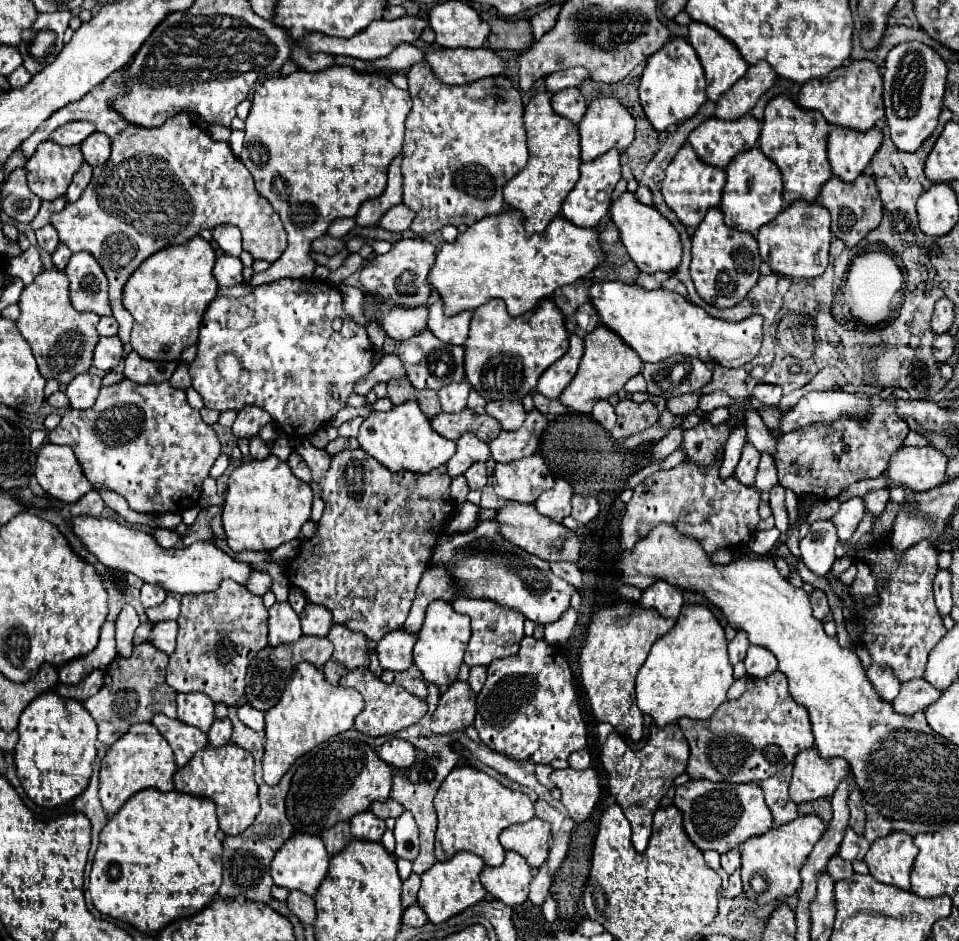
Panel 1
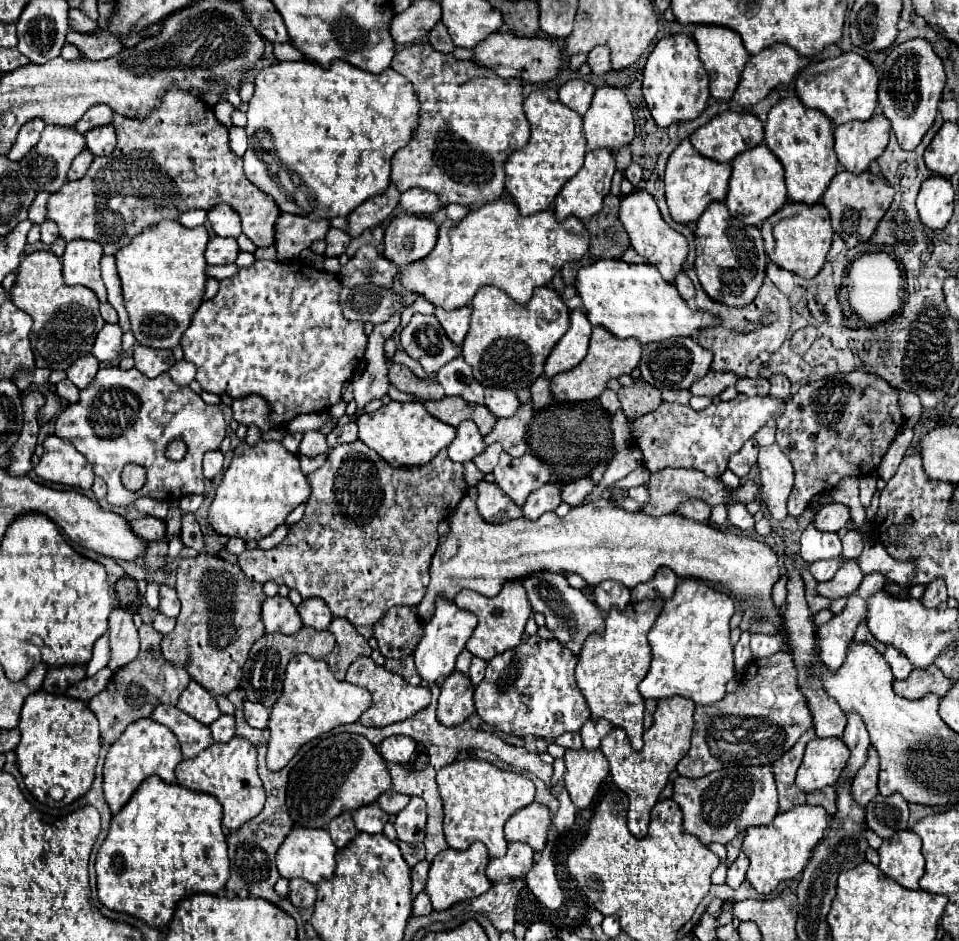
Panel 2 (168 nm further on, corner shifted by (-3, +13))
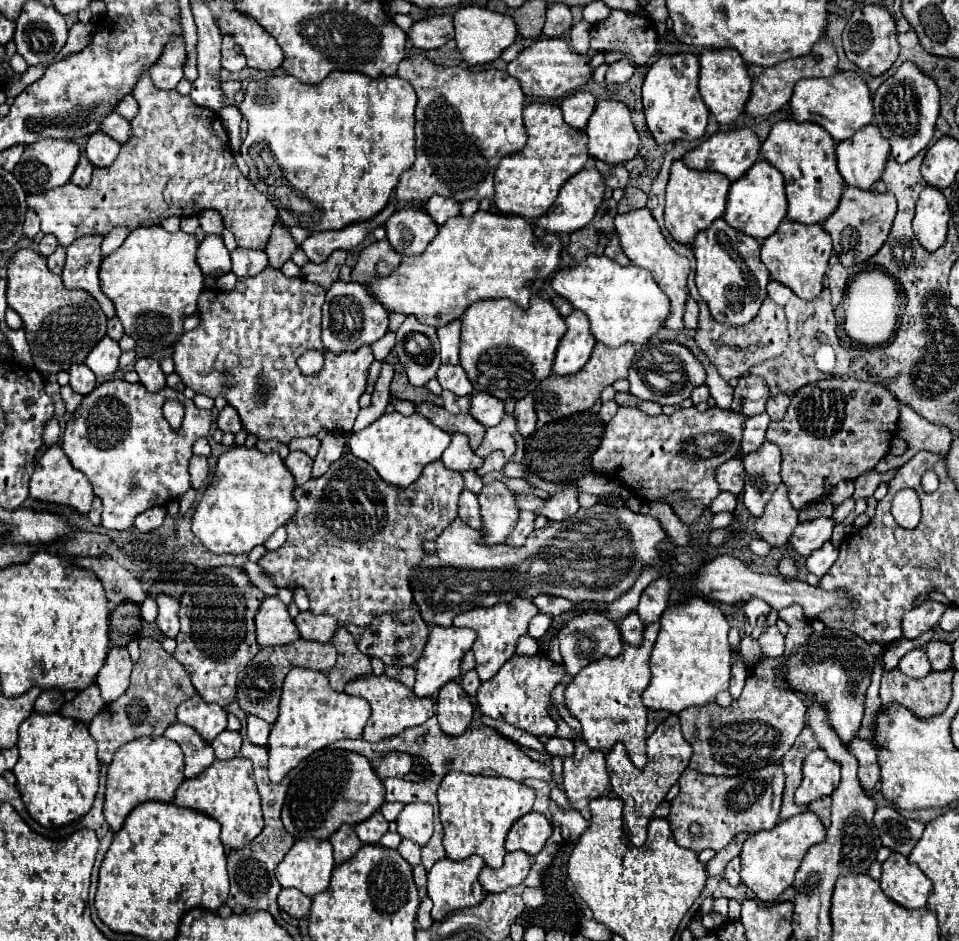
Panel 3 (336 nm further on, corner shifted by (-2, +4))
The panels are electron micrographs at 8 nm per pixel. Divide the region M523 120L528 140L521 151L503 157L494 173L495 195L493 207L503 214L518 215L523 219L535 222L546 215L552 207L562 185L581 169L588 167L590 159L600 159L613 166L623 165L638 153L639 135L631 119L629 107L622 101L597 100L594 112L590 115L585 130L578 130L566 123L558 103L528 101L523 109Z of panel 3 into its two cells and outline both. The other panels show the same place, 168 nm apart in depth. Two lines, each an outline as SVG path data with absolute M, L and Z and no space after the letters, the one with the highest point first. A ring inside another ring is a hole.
M528 101L523 109L528 140L521 151L503 157L494 173L493 207L503 214L518 215L535 222L552 207L562 185L588 167L585 130L566 123L558 103Z
M597 100L594 112L585 127L587 152L590 159L600 159L613 166L623 165L638 153L639 135L631 119L629 107L622 101Z

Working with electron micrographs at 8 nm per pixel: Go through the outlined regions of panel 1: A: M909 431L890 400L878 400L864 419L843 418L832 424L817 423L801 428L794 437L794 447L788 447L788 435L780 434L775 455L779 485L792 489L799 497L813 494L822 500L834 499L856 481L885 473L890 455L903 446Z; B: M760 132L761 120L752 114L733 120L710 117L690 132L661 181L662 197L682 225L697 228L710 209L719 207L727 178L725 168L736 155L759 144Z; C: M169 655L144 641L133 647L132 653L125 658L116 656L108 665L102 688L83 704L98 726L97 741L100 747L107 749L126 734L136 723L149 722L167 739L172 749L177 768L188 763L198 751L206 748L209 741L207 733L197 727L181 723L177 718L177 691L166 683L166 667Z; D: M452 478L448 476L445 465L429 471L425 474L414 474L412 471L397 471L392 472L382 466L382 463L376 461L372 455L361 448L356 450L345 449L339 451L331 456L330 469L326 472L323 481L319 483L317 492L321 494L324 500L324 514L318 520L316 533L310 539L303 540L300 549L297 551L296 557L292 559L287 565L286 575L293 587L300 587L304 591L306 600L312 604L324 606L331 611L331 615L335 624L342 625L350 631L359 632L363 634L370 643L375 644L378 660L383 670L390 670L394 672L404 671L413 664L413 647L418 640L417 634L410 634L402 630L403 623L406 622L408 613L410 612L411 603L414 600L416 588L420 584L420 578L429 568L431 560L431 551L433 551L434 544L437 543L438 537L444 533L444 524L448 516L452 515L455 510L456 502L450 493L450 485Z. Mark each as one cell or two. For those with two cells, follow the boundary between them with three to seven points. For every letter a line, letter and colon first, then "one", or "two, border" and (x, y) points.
A: one
B: two, border (686, 142), (704, 162), (724, 168)
C: two, border (176, 718), (157, 712), (148, 721)
D: two, border (401, 630), (399, 628), (391, 630), (375, 644)

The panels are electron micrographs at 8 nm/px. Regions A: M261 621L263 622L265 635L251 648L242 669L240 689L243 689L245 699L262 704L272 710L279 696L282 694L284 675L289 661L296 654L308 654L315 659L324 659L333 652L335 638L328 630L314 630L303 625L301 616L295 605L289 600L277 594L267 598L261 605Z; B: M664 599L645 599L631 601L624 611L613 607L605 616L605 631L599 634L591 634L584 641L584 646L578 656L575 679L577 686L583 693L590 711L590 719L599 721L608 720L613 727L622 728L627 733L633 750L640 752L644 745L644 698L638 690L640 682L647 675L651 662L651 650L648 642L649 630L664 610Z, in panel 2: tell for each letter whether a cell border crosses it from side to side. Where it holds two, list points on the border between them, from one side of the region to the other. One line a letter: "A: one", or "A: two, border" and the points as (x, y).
A: two, border (304, 627), (301, 627), (292, 634), (279, 632), (265, 633)
B: one

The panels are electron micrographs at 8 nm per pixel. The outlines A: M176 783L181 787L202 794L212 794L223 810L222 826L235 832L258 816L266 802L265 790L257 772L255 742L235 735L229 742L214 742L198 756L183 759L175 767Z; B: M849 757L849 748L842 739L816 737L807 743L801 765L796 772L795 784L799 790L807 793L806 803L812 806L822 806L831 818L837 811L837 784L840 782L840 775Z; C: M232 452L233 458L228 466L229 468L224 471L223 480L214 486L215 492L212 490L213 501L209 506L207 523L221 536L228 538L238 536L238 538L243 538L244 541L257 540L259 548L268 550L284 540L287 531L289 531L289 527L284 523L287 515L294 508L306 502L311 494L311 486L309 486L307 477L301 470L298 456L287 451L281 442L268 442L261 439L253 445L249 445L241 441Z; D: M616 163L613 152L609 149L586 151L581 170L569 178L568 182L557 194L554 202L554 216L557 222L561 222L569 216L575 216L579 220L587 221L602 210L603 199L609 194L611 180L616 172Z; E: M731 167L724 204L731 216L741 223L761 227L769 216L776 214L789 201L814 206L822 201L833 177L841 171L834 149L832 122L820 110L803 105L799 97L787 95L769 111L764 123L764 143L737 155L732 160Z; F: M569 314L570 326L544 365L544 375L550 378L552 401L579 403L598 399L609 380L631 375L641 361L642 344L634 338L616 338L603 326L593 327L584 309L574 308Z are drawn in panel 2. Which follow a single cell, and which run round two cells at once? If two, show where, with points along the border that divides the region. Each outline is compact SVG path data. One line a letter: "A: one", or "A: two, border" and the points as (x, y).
A: one
B: two, border (836, 785), (826, 785), (807, 793)
C: two, border (283, 523), (270, 533), (258, 541)
D: one
E: two, border (764, 142), (766, 147), (780, 161), (783, 168), (786, 195), (789, 200)
F: two, border (593, 327), (585, 356), (577, 365), (556, 373), (550, 379)

